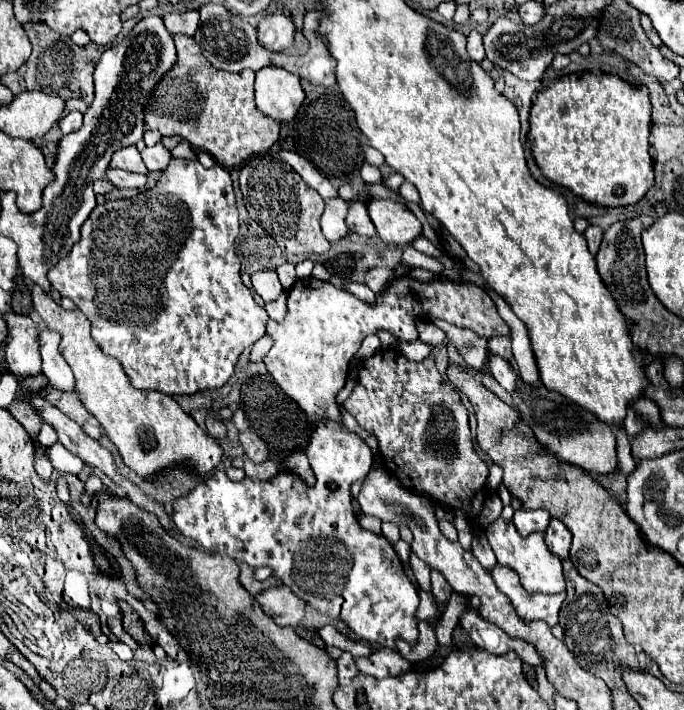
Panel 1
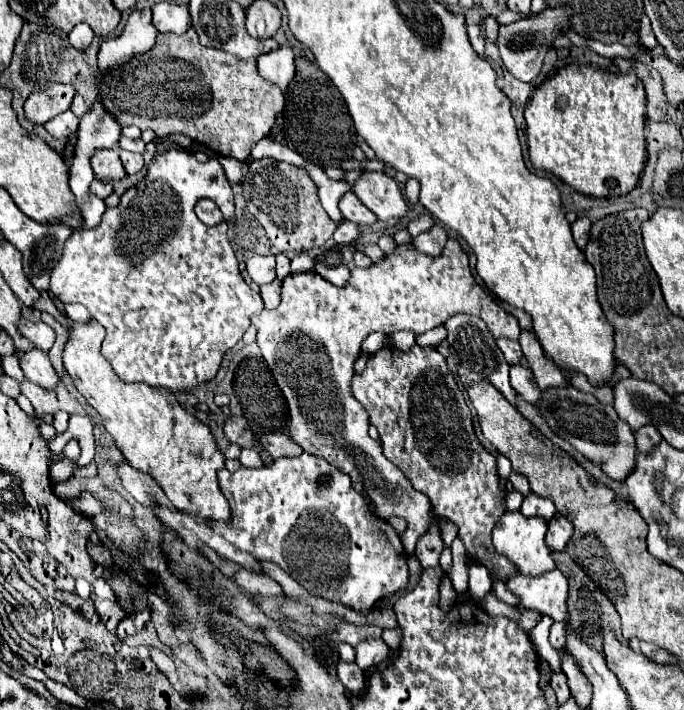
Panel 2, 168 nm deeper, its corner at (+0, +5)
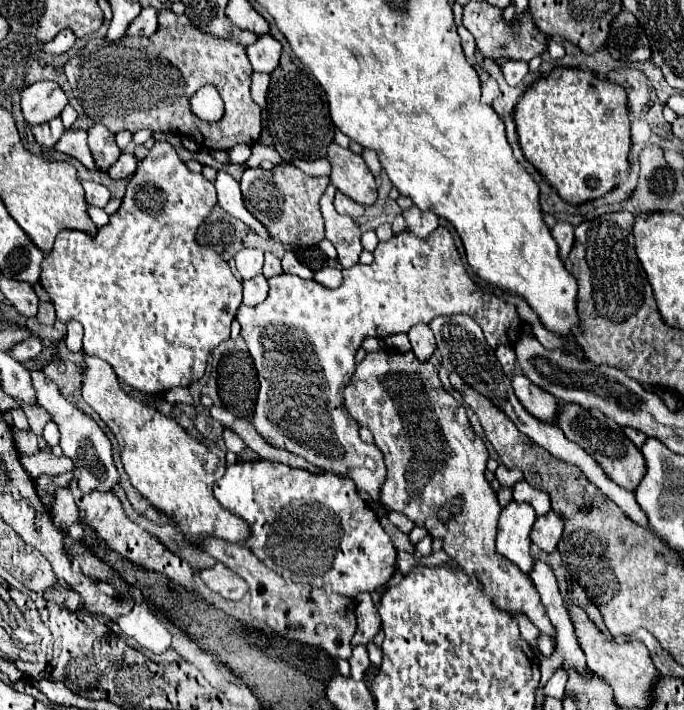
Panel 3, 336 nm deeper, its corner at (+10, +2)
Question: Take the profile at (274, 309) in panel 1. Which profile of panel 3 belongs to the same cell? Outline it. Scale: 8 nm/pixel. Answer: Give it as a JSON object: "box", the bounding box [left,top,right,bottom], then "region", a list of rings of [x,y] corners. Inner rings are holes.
{"box":[243,274,267,306],"region":[[[263,274],[251,278],[251,280],[243,280],[243,304],[247,306],[257,306],[267,298],[267,278]]]}

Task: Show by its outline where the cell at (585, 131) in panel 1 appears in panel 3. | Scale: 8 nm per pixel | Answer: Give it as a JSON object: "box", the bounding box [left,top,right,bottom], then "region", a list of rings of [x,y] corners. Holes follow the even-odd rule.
{"box":[515,68,631,204],"region":[[[555,68],[547,78],[537,80],[519,100],[515,110],[515,124],[525,158],[569,204],[583,204],[611,192],[615,188],[615,176],[629,168],[627,156],[631,148],[631,124],[625,90],[619,84],[597,78],[589,70]]]}

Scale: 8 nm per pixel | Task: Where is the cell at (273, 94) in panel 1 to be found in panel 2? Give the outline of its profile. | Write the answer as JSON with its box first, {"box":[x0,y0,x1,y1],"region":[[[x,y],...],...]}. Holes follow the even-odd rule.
{"box":[257,47,295,91],"region":[[[279,47],[277,51],[265,53],[263,57],[257,59],[259,75],[277,85],[281,91],[289,87],[289,83],[295,79],[295,61],[293,61],[293,51],[289,47]]]}

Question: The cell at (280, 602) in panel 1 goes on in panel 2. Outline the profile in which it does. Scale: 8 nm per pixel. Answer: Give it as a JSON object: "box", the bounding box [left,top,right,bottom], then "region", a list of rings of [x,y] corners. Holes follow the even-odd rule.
{"box":[235,569,283,597],"region":[[[241,569],[239,573],[235,573],[235,581],[243,587],[243,591],[247,591],[253,597],[283,597],[281,585],[267,575]]]}

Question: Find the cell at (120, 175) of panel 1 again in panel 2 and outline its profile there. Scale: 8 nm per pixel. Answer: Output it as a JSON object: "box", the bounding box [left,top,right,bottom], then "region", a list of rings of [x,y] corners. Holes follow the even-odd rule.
{"box":[91,149,127,181],"region":[[[101,149],[99,153],[95,153],[95,157],[91,161],[93,161],[93,169],[95,169],[97,179],[121,181],[127,177],[127,171],[121,165],[117,149]]]}

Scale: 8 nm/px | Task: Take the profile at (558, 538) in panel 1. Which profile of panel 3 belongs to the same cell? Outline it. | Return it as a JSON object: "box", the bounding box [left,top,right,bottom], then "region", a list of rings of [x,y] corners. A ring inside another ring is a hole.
{"box":[531,510,563,552],"region":[[[551,510],[545,516],[539,516],[531,530],[531,542],[543,550],[553,552],[557,548],[557,542],[563,534],[563,518],[557,518],[557,514]]]}

